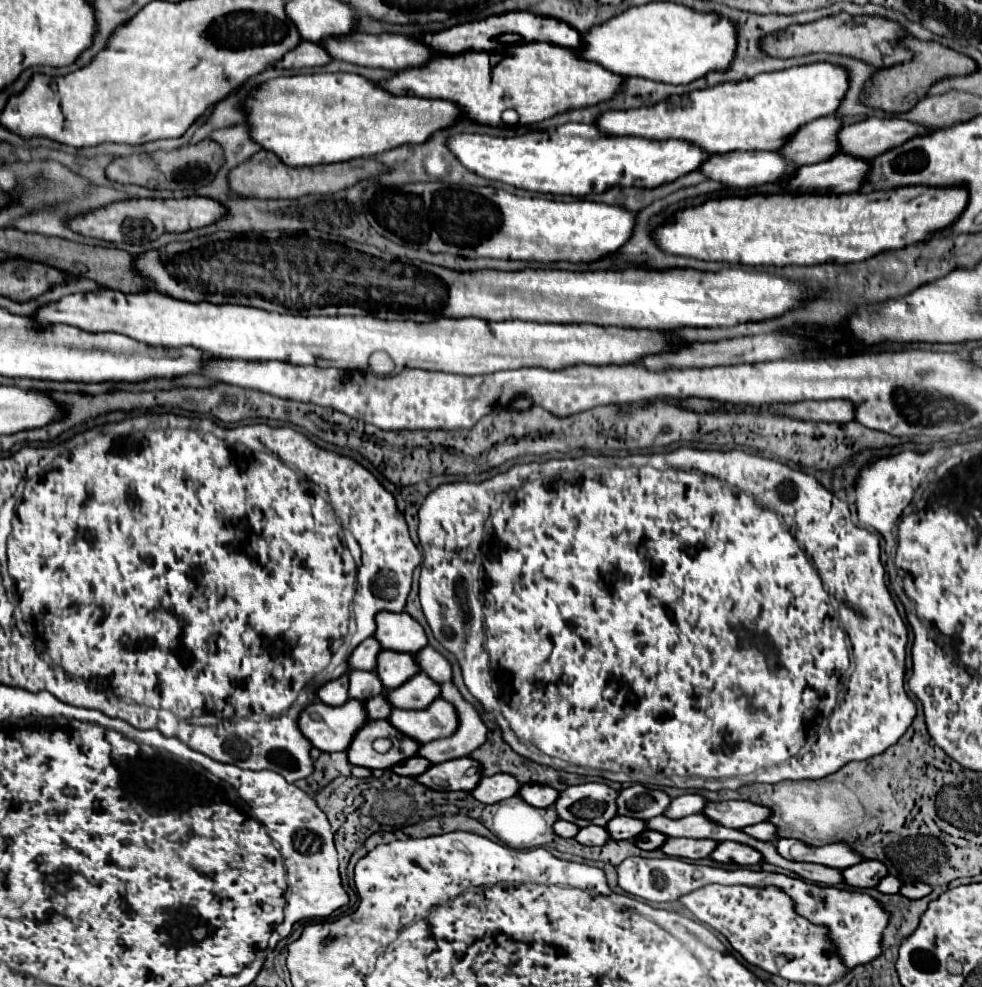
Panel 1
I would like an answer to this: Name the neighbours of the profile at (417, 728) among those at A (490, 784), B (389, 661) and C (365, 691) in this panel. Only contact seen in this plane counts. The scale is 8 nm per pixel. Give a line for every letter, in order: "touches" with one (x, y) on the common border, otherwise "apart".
A: apart
B: apart
C: apart

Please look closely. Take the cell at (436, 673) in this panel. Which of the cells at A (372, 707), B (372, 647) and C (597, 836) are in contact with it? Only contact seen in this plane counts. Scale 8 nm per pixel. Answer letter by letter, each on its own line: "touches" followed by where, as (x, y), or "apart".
A: apart
B: apart
C: apart

